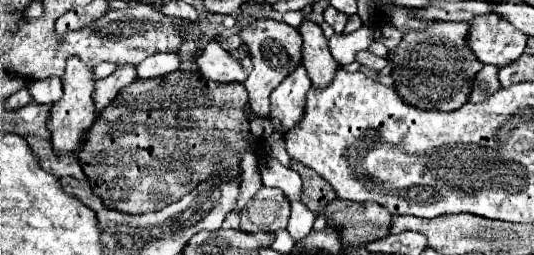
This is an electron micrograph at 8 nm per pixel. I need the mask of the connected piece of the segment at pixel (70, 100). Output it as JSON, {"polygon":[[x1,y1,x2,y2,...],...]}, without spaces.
{"polygon":[[78,57,66,59,66,71,62,75,62,85,64,85,64,95,60,101,56,101,50,109,50,133,52,133,52,147,56,155,62,153,74,153,80,143,82,143,82,133,94,123,96,119,96,109,94,109,94,69,88,65,82,65]]}

